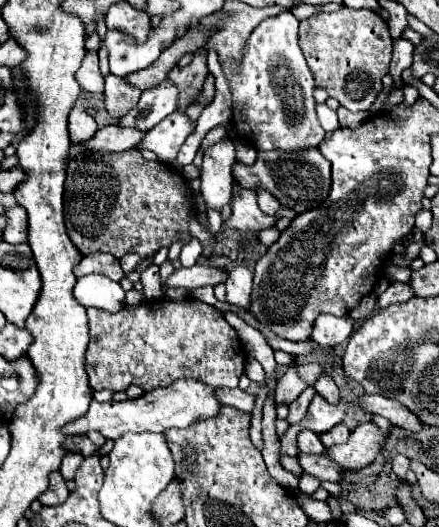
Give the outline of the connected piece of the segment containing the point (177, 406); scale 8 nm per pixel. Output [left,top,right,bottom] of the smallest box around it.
[61,379,221,439]

